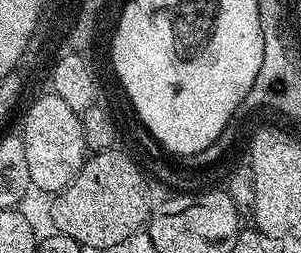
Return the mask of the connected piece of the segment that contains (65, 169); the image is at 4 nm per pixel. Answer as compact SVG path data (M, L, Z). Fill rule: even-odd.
M48 96L39 98L23 118L21 137L25 146L31 186L54 196L64 190L83 167L89 151L83 135L83 119L65 100Z

